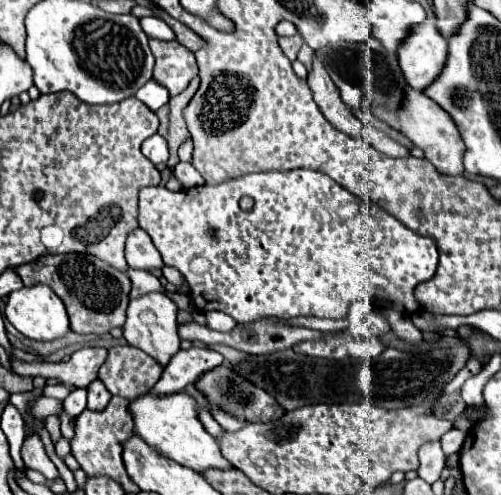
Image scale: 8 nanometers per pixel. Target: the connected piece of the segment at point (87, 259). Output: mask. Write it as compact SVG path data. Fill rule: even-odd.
M48 254L34 262L18 266L16 272L20 274L24 286L36 286L36 284L50 286L52 292L64 302L70 316L70 328L78 334L88 334L88 332L104 334L116 326L122 326L126 320L130 280L124 272L108 266L106 262L94 256Z

